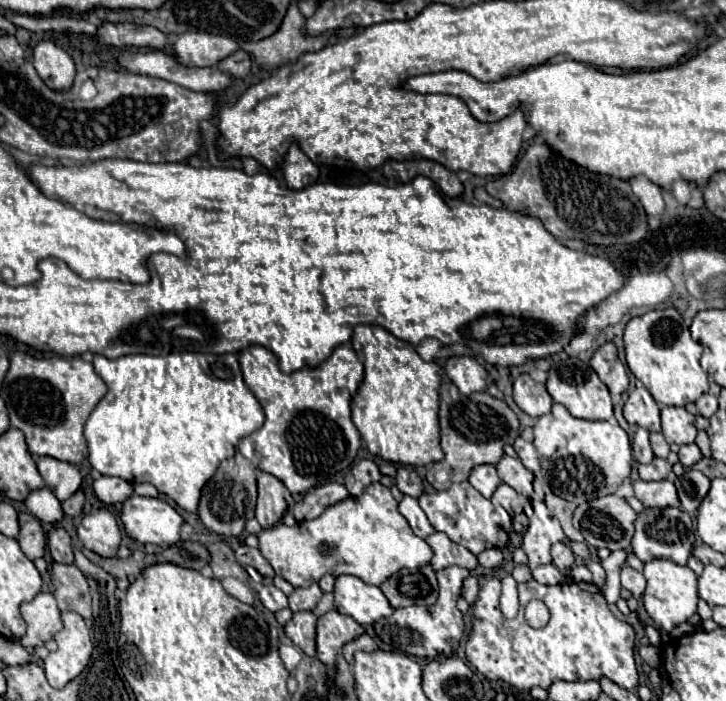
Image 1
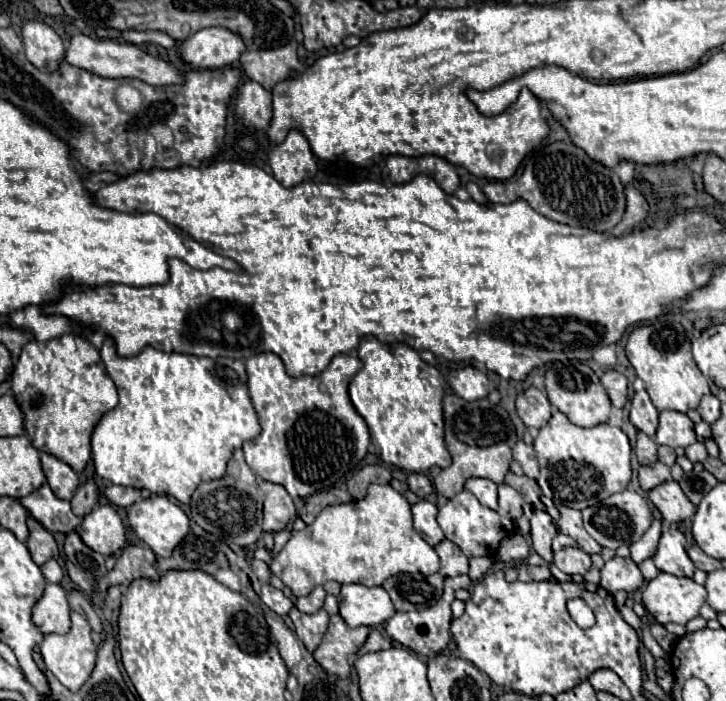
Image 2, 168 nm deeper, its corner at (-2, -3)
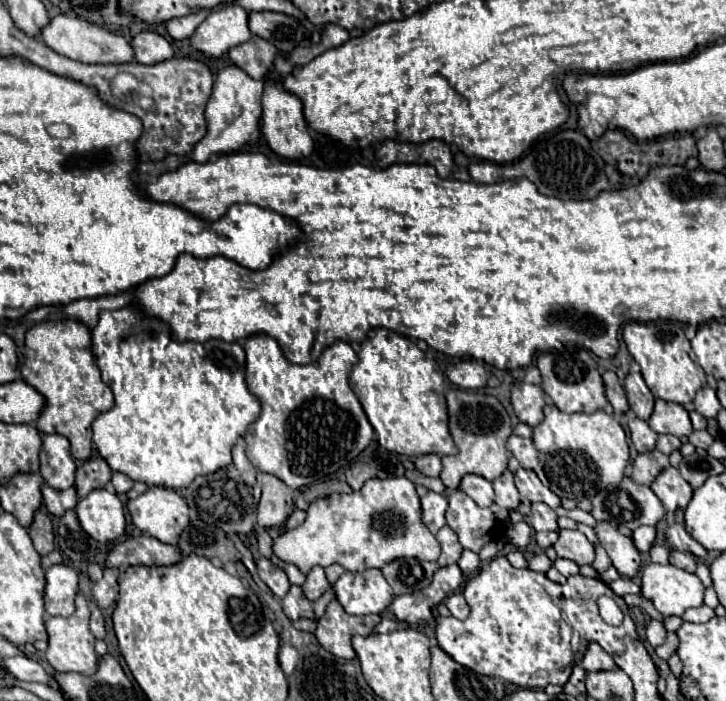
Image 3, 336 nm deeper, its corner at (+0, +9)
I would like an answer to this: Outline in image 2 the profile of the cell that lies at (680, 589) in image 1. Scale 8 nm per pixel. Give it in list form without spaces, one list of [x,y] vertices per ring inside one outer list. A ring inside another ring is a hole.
[[[659,572],[657,578],[649,580],[643,592],[643,606],[659,624],[687,624],[699,616],[699,608],[707,598],[705,586],[685,576],[673,576]]]

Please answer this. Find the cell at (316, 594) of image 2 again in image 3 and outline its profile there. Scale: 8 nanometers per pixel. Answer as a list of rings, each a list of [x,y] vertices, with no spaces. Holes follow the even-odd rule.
[[[315,566],[309,574],[307,574],[307,580],[303,584],[303,592],[309,600],[317,600],[321,598],[321,594],[325,594],[327,590],[331,588],[331,584],[327,582],[325,578],[325,570],[321,566]]]

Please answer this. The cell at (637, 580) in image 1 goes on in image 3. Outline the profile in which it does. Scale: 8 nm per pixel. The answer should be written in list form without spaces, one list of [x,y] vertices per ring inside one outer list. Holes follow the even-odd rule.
[[[601,520],[595,524],[595,534],[599,544],[607,550],[613,566],[619,570],[621,576],[635,576],[639,570],[639,550],[635,548],[633,540],[623,536],[617,530],[617,524],[609,524],[609,520]]]

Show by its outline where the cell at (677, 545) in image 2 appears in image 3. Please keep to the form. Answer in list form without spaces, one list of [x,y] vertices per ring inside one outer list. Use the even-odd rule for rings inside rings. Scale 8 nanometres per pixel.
[[[671,550],[671,558],[669,558],[669,562],[673,564],[673,566],[677,566],[677,568],[683,568],[683,570],[687,570],[687,572],[695,572],[695,556],[693,554],[687,554],[687,552],[679,552],[679,550]]]

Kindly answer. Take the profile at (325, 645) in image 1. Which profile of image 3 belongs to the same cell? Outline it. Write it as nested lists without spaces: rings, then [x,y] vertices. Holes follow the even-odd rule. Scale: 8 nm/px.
[[[331,600],[325,616],[317,622],[315,636],[325,650],[329,650],[339,658],[351,660],[355,658],[351,638],[355,634],[361,634],[361,636],[371,634],[373,628],[379,624],[379,620],[381,620],[379,614],[351,616],[343,610],[343,606],[337,600]]]

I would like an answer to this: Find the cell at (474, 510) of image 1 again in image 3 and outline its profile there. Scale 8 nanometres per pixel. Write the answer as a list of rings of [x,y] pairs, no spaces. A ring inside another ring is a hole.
[[[455,490],[449,496],[447,526],[459,536],[461,546],[471,552],[479,552],[483,544],[499,534],[499,530],[503,532],[508,519],[506,509],[496,504],[481,508],[461,490]]]

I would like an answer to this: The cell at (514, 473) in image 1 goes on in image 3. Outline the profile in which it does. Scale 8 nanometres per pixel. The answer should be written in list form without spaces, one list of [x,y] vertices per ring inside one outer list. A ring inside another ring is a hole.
[[[520,468],[515,473],[514,481],[520,494],[530,502],[543,502],[549,504],[551,508],[561,506],[561,498],[553,494],[549,487],[543,485],[534,471]]]

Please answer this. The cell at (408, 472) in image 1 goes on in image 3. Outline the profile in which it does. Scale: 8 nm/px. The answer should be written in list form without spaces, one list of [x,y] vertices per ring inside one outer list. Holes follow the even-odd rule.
[[[425,454],[415,458],[415,468],[425,476],[439,476],[441,472],[441,458],[435,454]]]

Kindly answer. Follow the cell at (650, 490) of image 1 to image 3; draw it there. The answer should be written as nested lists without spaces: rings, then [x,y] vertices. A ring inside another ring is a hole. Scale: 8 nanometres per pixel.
[[[667,468],[665,472],[661,472],[651,488],[669,512],[687,508],[693,496],[693,488],[689,486],[687,480],[683,480],[677,468]]]

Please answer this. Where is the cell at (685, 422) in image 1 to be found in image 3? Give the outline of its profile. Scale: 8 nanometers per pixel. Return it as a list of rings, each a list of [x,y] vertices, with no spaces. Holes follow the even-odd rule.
[[[655,400],[655,412],[649,418],[649,426],[657,434],[673,434],[673,436],[689,436],[693,432],[687,410],[681,404]]]

